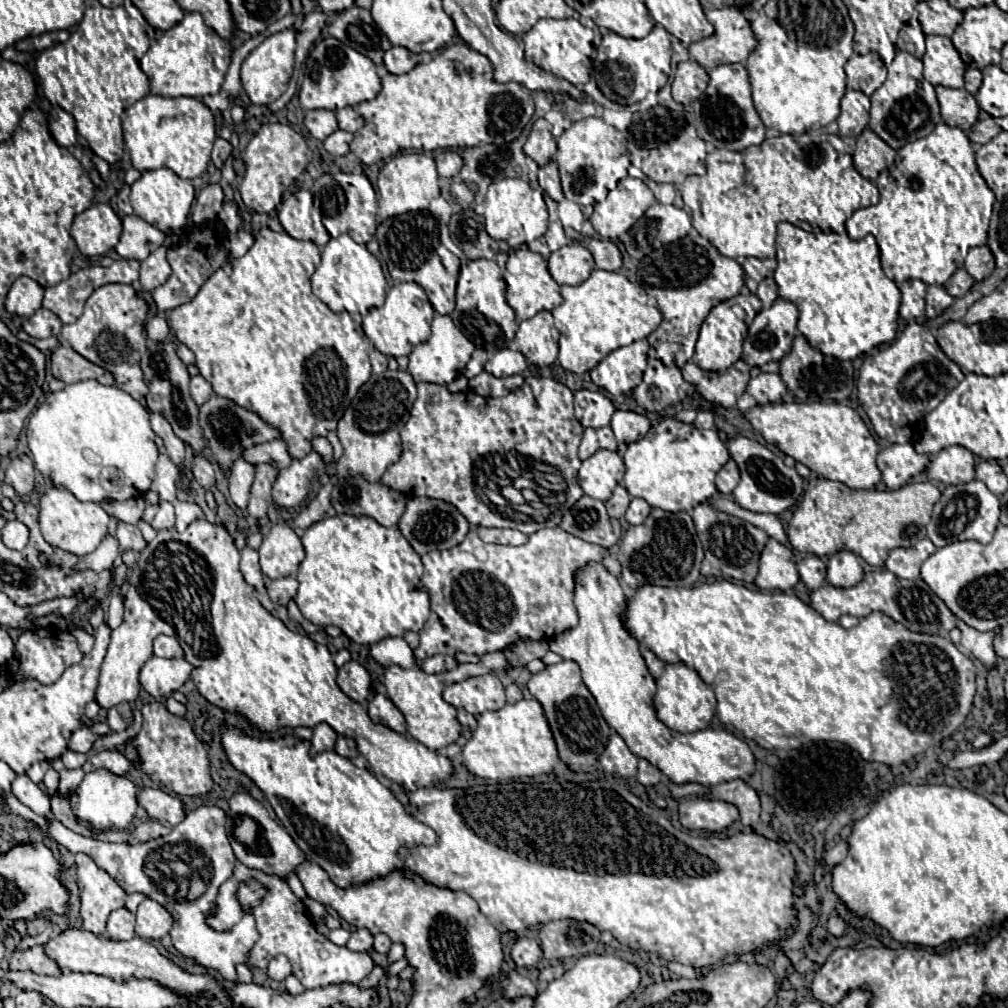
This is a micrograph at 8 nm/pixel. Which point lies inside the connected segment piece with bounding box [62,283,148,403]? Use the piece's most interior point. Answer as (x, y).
(110, 333)

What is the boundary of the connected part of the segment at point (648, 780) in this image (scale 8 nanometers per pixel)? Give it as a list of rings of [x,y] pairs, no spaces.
[[[640,759],[640,763],[638,763],[638,781],[640,781],[644,787],[652,787],[652,785],[656,785],[660,779],[662,779],[660,769],[654,767],[654,765],[650,765],[646,759]]]

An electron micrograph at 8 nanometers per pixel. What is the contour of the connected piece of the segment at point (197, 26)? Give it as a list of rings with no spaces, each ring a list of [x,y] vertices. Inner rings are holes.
[[[186,13],[184,19],[180,23],[176,23],[172,29],[164,31],[164,35],[160,39],[156,39],[148,53],[140,59],[140,67],[142,71],[148,75],[150,81],[150,91],[154,95],[162,95],[162,97],[204,97],[204,95],[216,95],[224,83],[228,65],[230,65],[230,57],[232,57],[232,47],[230,41],[220,37],[212,27],[208,27],[202,19],[200,13]]]

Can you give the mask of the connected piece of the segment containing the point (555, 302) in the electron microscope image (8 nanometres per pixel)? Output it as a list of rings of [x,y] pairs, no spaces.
[[[520,247],[520,249],[516,249],[516,251],[510,253],[510,259],[508,259],[506,271],[504,271],[504,281],[508,285],[506,301],[514,309],[518,323],[534,317],[538,311],[550,311],[550,309],[558,307],[562,303],[560,287],[550,277],[548,267],[546,267],[546,261],[538,253],[530,251],[526,247]]]

